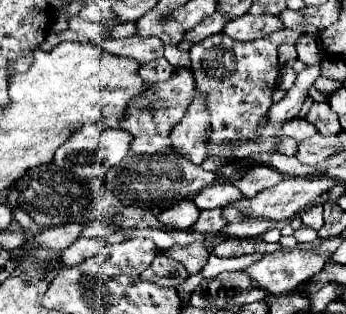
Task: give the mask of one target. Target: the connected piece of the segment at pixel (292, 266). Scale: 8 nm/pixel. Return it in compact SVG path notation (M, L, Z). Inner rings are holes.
M276 251L268 253L258 263L246 267L246 275L256 289L264 289L272 295L296 289L308 277L322 269L326 257L310 251Z

